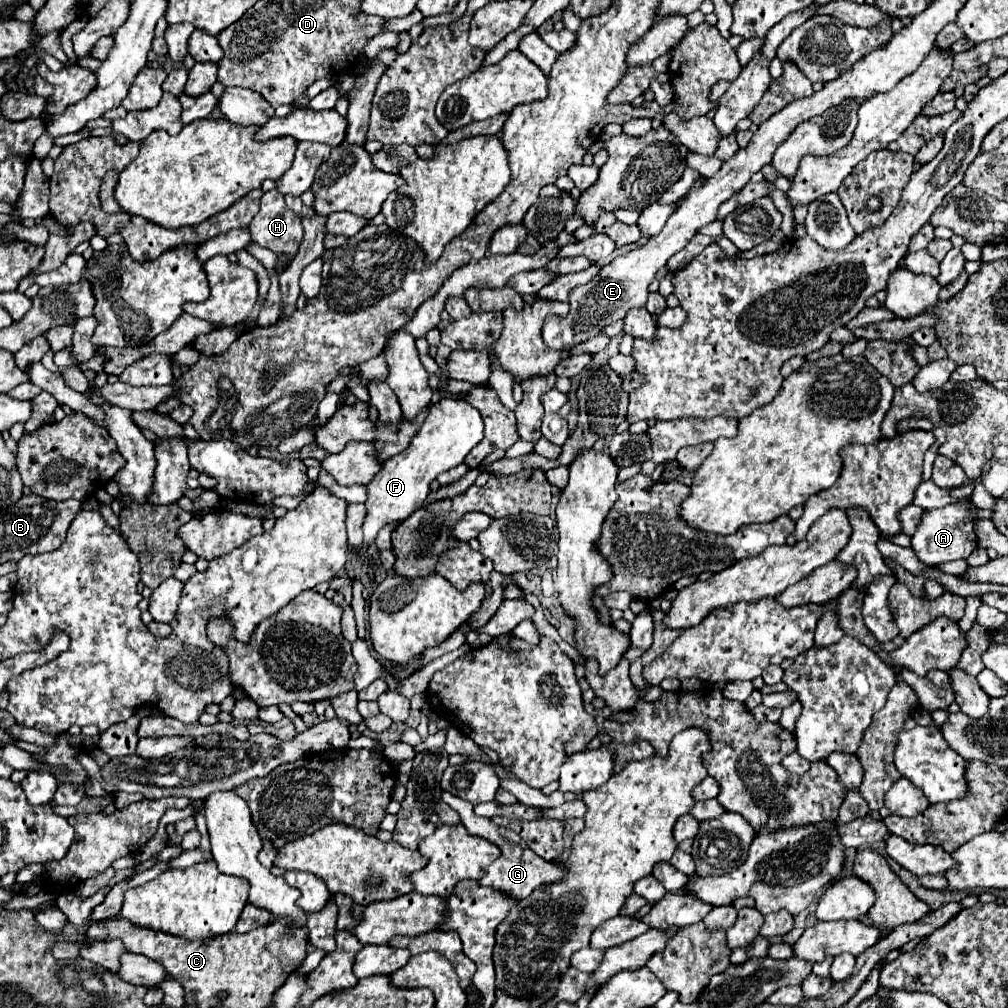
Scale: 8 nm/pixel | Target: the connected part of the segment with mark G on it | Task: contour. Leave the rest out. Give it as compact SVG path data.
M443 791L441 799L443 799L449 807L453 807L453 809L459 813L461 823L467 827L467 831L469 831L471 835L479 835L479 837L483 837L483 839L489 839L491 843L495 843L495 845L501 849L501 857L499 857L497 861L493 861L489 867L485 867L485 875L479 879L479 885L491 887L491 889L501 891L501 893L505 893L507 897L519 901L519 899L529 897L531 891L535 891L539 885L543 885L543 883L553 883L553 881L559 881L559 879L563 877L563 869L561 869L557 863L545 861L545 859L541 859L539 855L535 855L535 853L523 843L523 839L521 839L513 829L499 827L499 825L495 825L495 823L493 823L491 819L487 819L487 817L477 817L477 815L473 813L473 805L471 805L471 803L467 803L467 801L463 801L463 799L459 799L459 797L447 793L447 791Z

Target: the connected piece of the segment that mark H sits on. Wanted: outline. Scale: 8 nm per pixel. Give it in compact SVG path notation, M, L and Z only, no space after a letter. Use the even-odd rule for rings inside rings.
M279 191L263 193L261 209L249 229L255 243L287 257L295 257L303 239L301 219L285 205Z

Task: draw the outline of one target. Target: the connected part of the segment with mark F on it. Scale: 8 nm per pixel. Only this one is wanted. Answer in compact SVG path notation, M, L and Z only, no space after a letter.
M439 399L435 405L429 407L429 415L425 419L425 423L421 425L419 433L413 437L411 445L401 451L399 455L383 461L381 471L375 475L375 479L367 485L367 515L365 515L365 523L363 523L363 533L365 533L365 543L373 543L379 529L385 527L387 523L395 523L395 521L403 521L407 519L415 509L419 509L423 505L423 501L429 495L429 483L443 471L449 471L453 467L457 467L459 463L463 463L463 459L467 457L467 453L483 439L483 421L479 419L479 411L469 405L467 401L457 401L457 399Z

